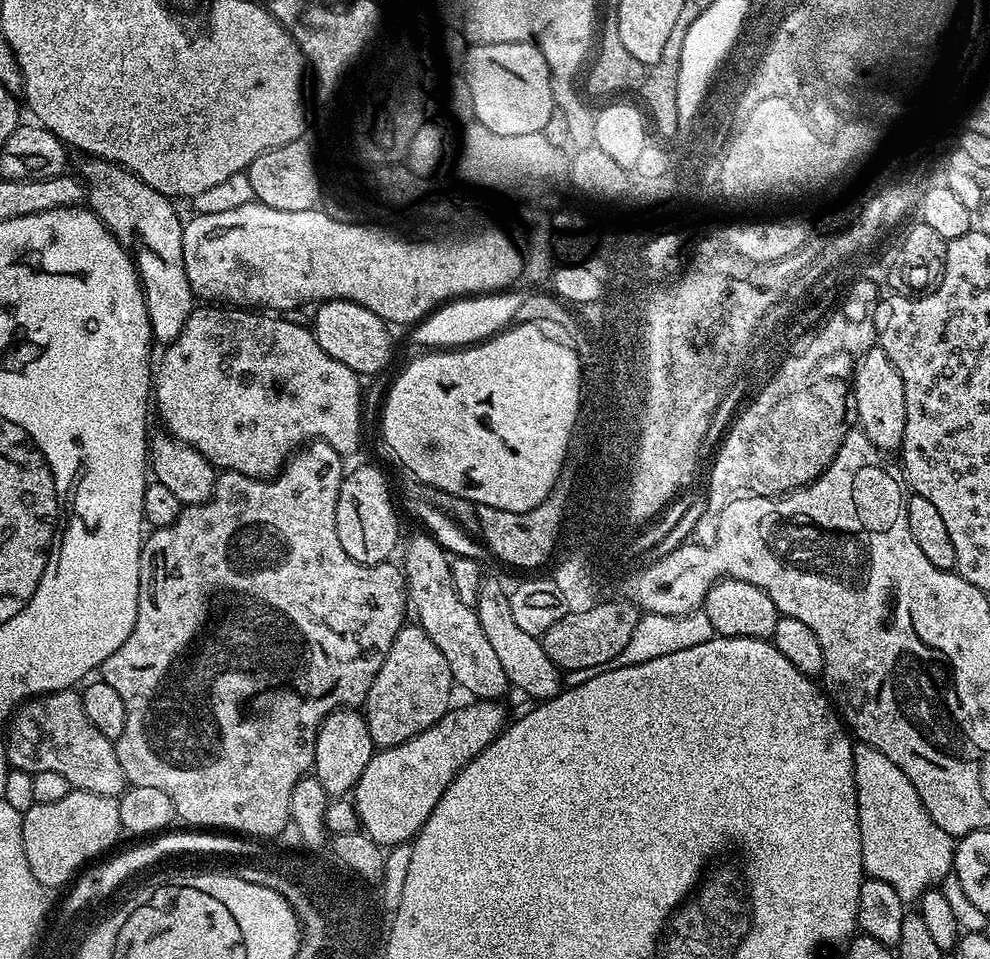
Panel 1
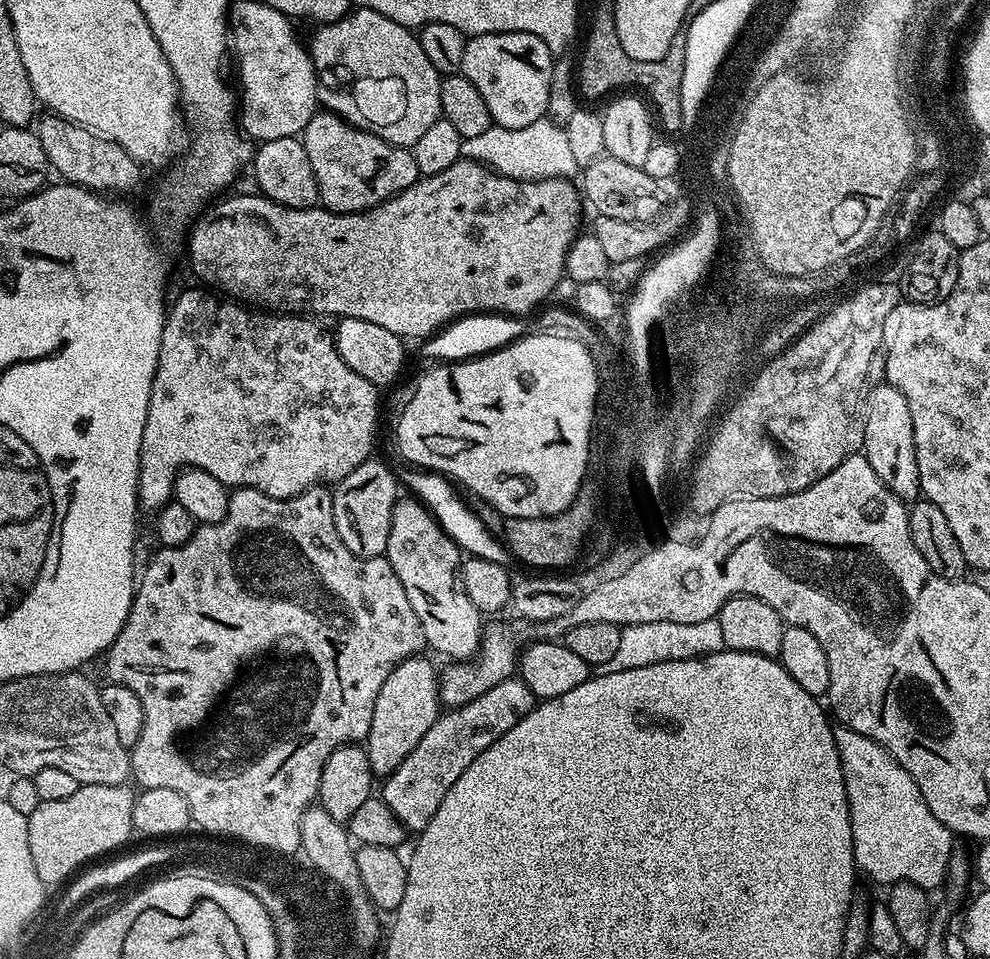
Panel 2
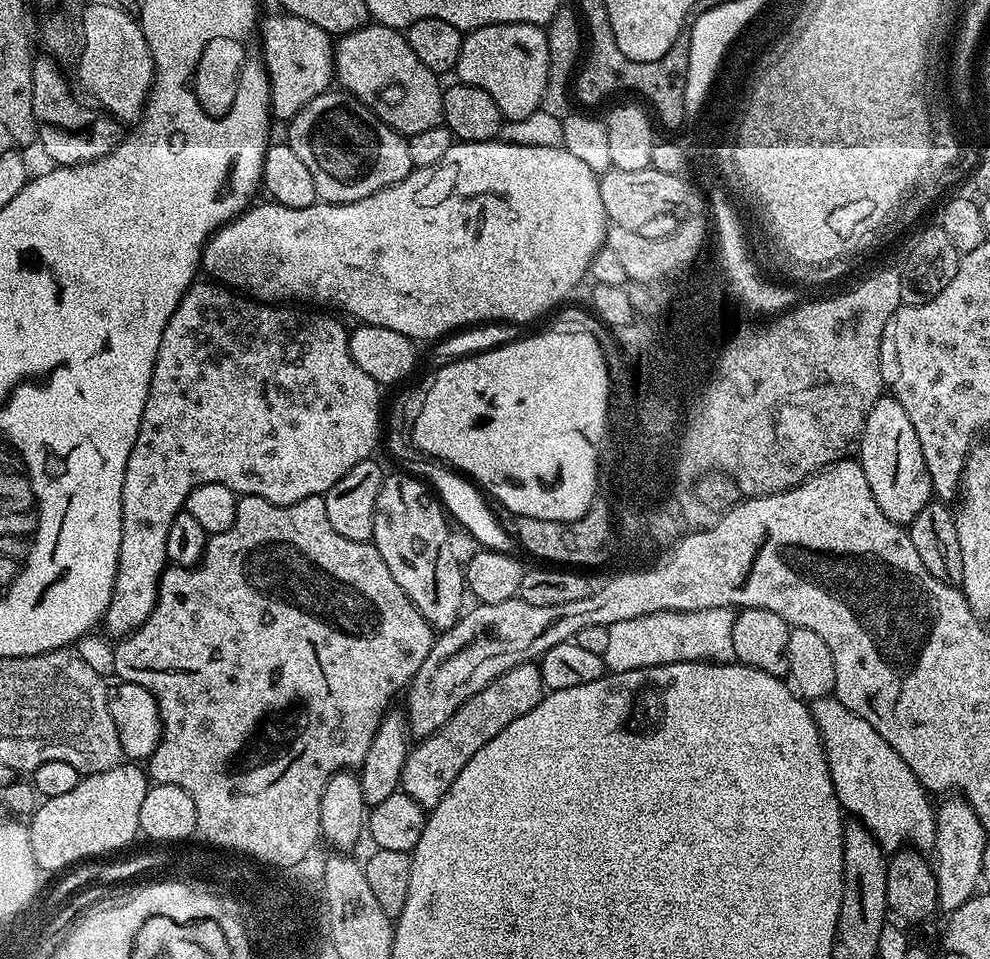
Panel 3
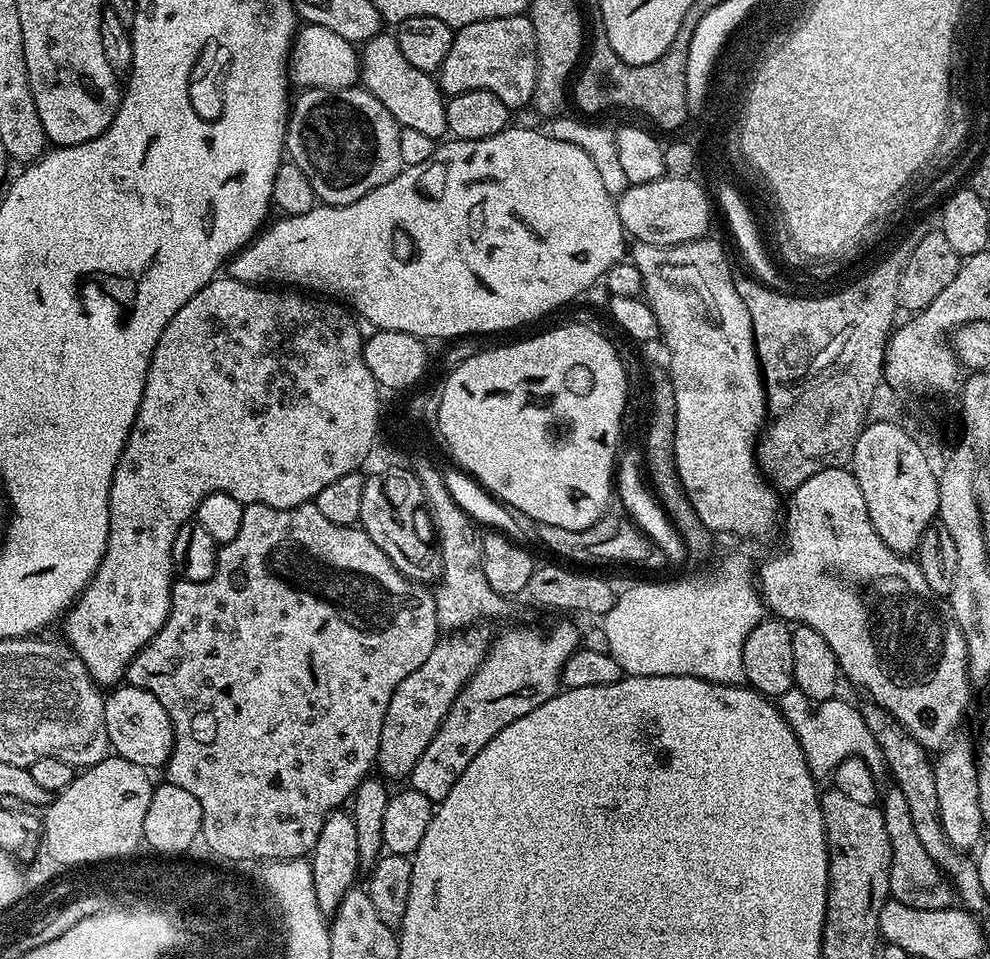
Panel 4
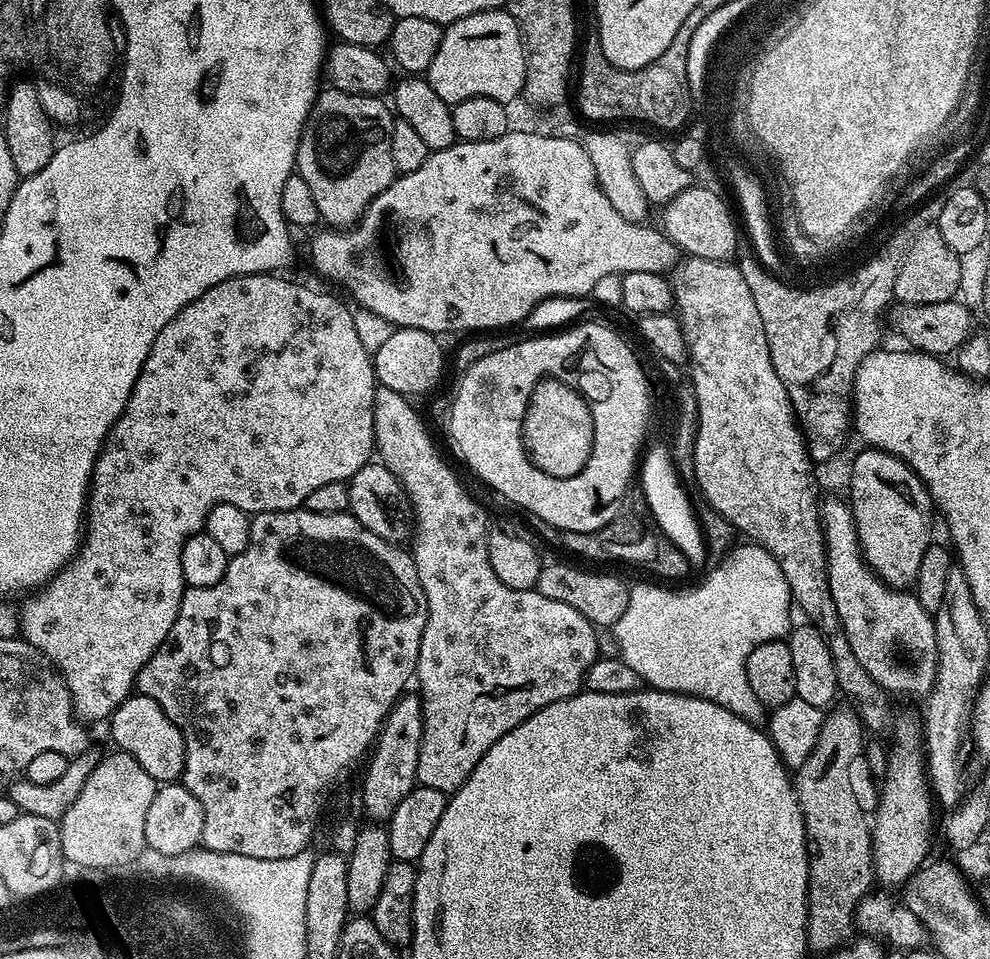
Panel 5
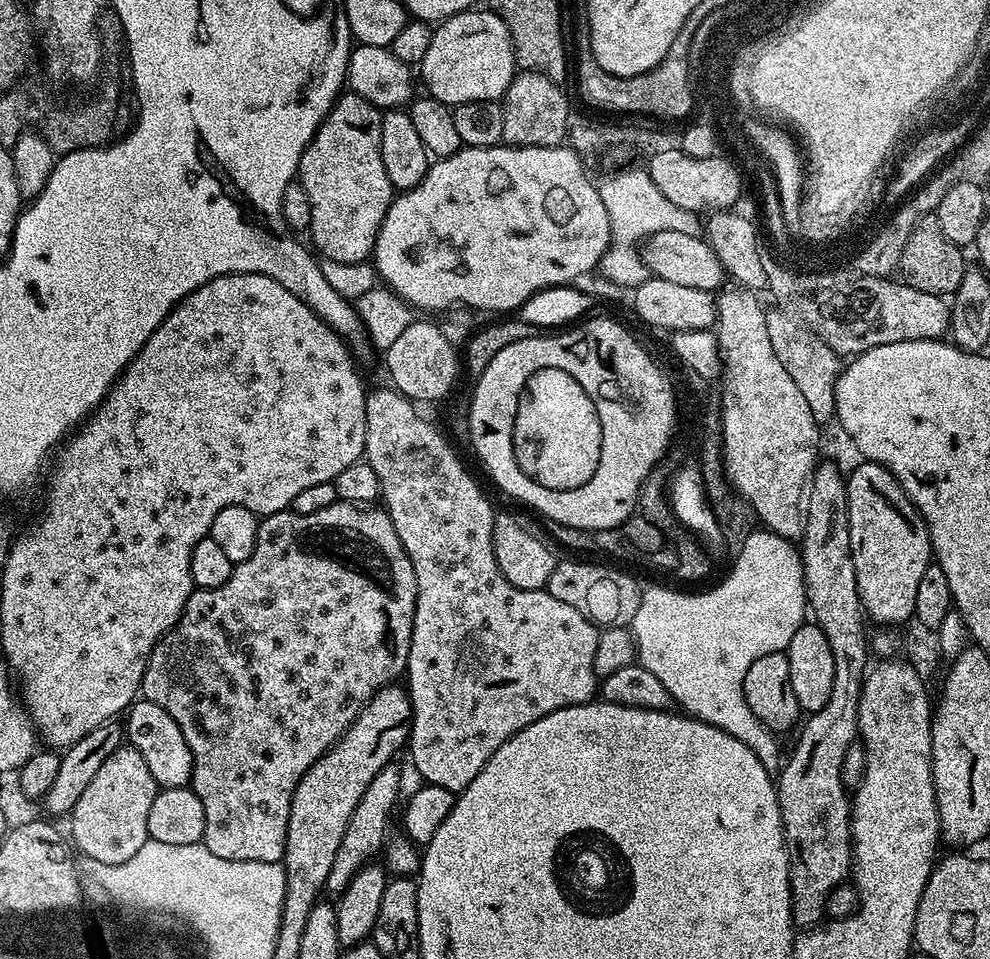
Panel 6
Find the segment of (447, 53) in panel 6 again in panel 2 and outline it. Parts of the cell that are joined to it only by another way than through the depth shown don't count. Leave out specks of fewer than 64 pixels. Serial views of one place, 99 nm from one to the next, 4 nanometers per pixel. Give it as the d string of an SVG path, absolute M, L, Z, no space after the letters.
M495 32L474 36L468 40L466 54L462 54L460 72L477 87L478 93L482 94L495 127L521 128L530 126L530 122L543 120L548 115L553 63L554 53L548 49L546 42L542 42L542 38L525 32Z

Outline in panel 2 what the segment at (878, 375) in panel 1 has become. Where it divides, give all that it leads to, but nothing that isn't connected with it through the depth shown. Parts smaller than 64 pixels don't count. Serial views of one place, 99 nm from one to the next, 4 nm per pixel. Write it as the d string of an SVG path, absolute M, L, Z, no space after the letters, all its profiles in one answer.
M877 383L868 391L862 417L864 447L862 454L870 462L874 474L895 496L912 502L921 495L918 482L918 462L914 454L914 430L910 422L910 406L894 385Z

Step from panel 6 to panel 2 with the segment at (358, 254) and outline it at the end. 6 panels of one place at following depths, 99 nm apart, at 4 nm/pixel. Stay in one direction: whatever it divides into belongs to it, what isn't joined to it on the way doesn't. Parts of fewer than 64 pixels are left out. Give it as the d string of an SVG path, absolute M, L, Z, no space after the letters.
M317 110L304 127L302 139L318 182L319 203L329 212L364 212L376 208L421 179L409 149L386 142L367 127L349 124L335 112Z

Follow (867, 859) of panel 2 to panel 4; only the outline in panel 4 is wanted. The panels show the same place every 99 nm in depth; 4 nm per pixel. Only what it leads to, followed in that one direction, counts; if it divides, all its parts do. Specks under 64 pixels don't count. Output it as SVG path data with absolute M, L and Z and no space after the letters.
M794 686L776 702L784 720L794 730L795 737L802 746L803 756L812 775L817 778L829 777L844 759L854 756L864 759L865 764L875 772L885 767L881 747L878 746L874 734L871 734L870 728L866 726L861 709L841 698L835 696L826 700L810 699L800 688Z

